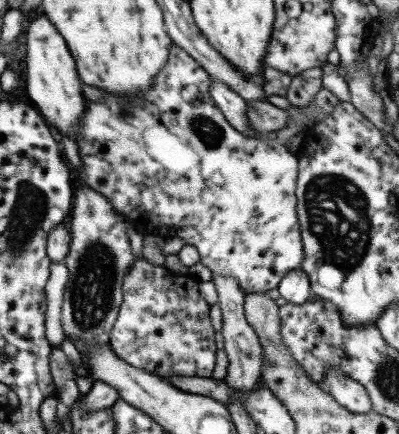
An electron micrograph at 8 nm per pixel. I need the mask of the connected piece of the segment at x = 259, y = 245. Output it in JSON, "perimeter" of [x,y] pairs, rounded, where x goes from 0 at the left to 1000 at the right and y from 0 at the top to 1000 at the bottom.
{"perimeter":[[[436,97],[424,111],[424,131],[404,159],[388,196],[348,219],[291,219],[246,205],[236,196],[208,196],[208,217],[218,228],[221,251],[198,283],[195,353],[208,376],[203,412],[231,435],[258,445],[288,472],[288,479],[321,505],[381,509],[386,482],[386,537],[396,548],[451,546],[466,565],[486,567],[499,588],[499,604],[529,624],[529,634],[584,638],[607,673],[662,675],[687,666],[702,641],[722,622],[754,622],[759,594],[749,514],[739,488],[739,417],[744,410],[744,362],[722,355],[712,332],[669,316],[617,318],[561,274],[559,258],[536,240],[524,214],[519,166],[489,141],[479,124],[451,113]]]}

